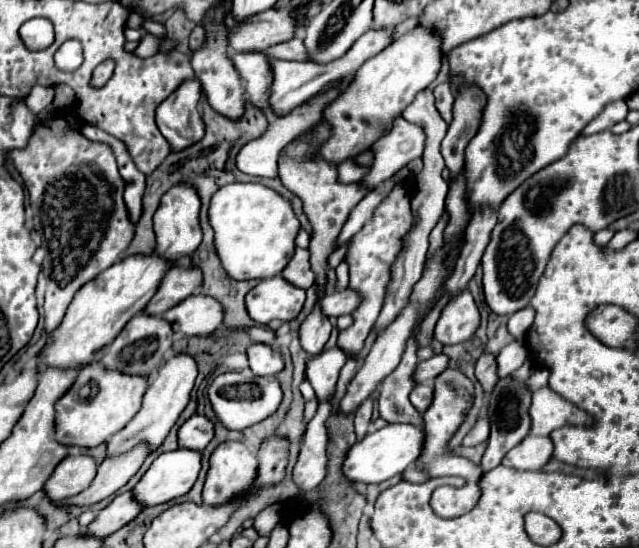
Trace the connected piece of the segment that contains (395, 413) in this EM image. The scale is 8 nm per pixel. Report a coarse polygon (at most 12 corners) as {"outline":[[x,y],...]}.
{"outline":[[413,327],[401,363],[379,387],[387,423],[423,425],[409,401],[419,327]]}

